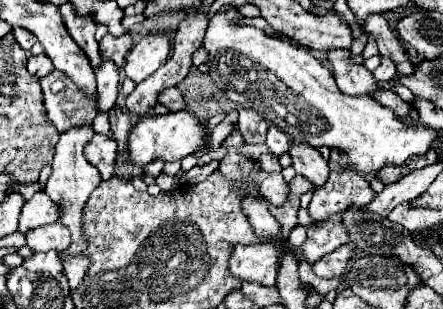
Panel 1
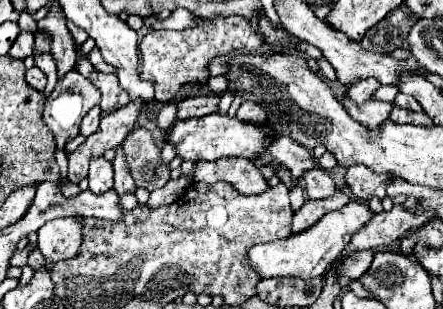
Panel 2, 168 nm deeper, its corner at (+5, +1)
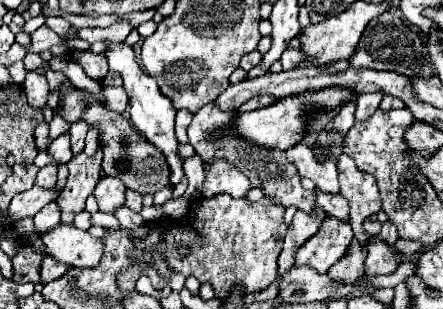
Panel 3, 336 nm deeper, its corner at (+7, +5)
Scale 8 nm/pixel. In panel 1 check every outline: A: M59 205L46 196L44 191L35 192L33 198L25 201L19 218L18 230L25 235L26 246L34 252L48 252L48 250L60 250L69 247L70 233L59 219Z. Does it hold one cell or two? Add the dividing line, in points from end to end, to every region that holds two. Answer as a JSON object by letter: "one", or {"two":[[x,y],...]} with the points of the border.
{"A":{"two":[[57,221],[29,228],[25,234]]}}

